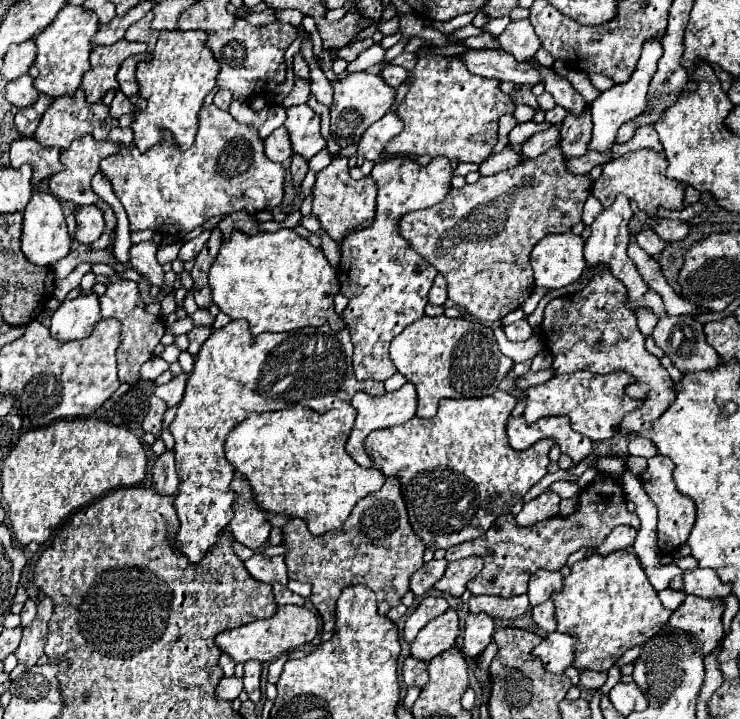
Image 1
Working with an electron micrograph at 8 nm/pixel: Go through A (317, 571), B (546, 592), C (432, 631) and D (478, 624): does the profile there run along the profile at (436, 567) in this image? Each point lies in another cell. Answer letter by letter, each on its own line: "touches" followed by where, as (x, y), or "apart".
A: touches (412, 576)
B: apart
C: apart
D: apart

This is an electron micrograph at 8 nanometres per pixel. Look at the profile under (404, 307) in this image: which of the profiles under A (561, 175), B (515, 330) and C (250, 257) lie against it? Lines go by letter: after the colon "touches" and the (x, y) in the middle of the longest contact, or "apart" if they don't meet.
A: touches (407, 240)
B: apart
C: touches (338, 279)

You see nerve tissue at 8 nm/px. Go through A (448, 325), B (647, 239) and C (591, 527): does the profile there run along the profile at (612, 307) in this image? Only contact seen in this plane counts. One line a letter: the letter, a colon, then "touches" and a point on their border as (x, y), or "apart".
A: apart
B: apart
C: apart

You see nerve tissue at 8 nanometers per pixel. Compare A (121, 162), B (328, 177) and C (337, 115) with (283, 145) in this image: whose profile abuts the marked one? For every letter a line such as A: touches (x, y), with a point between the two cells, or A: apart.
A: touches (267, 156)
B: apart
C: apart

